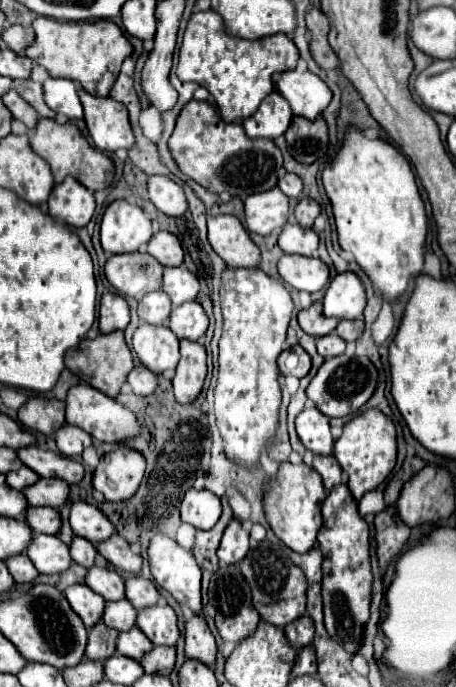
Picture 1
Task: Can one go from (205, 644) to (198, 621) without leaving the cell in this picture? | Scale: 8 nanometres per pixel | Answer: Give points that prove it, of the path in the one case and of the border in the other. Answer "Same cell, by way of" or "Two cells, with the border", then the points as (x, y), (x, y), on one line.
Same cell, by way of (199, 633)

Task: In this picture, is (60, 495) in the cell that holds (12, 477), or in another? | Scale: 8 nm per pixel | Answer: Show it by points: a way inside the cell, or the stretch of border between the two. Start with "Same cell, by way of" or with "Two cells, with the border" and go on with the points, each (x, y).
Two cells, with the border (23, 491), (29, 488), (29, 486), (32, 486), (35, 482), (38, 482), (40, 478)

